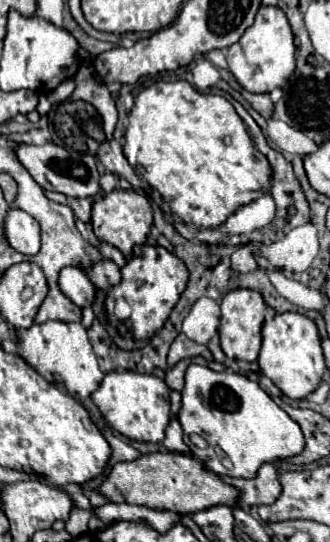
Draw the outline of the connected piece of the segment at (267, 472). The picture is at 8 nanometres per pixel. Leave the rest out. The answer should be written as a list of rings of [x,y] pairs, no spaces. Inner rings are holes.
[[[271,463],[261,465],[253,479],[233,479],[223,475],[223,483],[235,487],[239,491],[239,501],[235,507],[241,505],[271,505],[281,495],[281,483],[277,479],[277,469]]]

